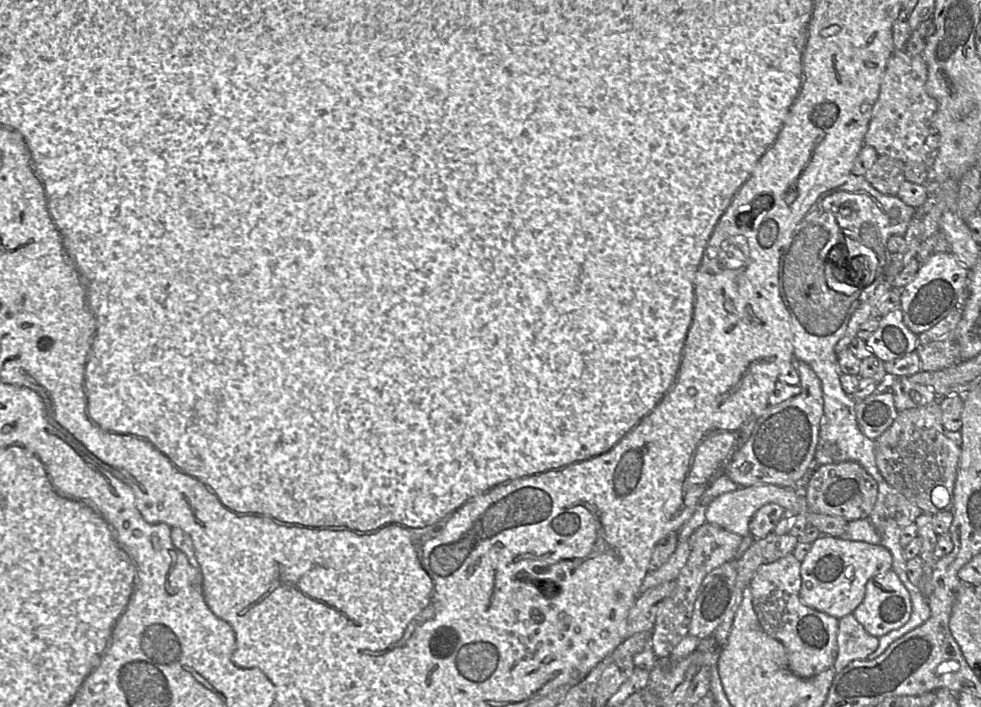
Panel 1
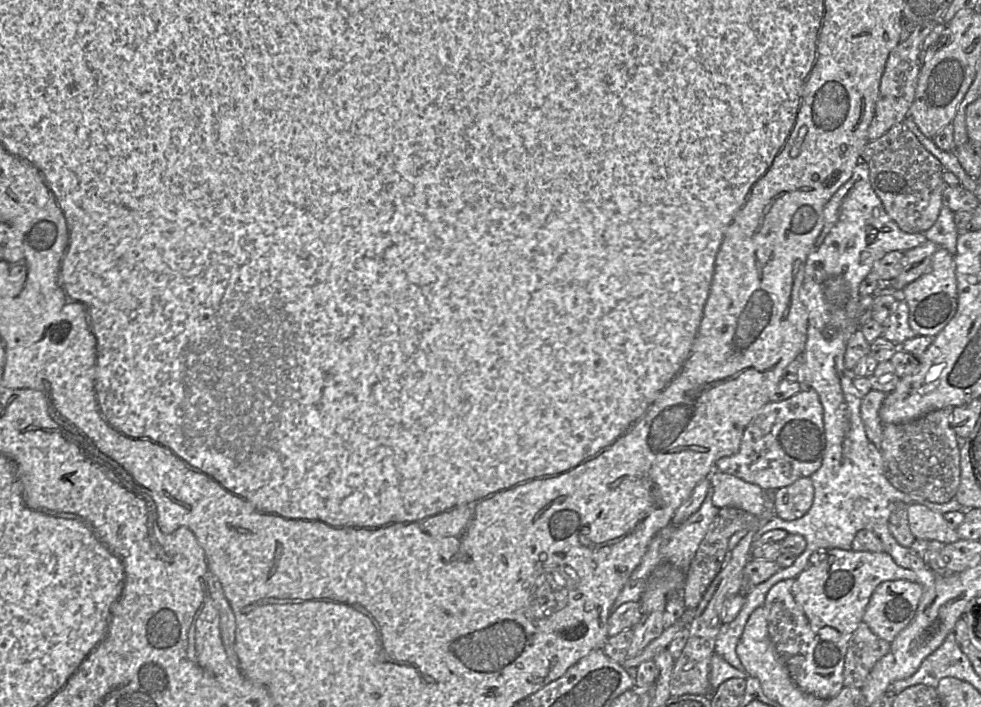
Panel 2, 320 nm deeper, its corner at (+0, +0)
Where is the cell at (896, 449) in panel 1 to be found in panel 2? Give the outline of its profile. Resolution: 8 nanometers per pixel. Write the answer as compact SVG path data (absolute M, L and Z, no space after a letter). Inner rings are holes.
M939 409L912 421L883 424L880 452L886 477L896 489L934 503L954 498L960 482L961 448L951 426L952 410Z

